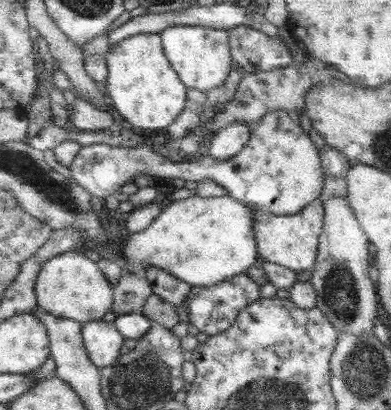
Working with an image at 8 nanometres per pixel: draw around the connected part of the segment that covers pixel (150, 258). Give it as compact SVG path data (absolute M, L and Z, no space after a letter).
M231 195L225 197L207 198L205 196L190 196L173 201L163 213L145 231L131 232L122 255L128 261L127 269L141 275L142 269L156 265L174 273L194 287L211 287L227 282L234 276L247 274L250 268L261 265L259 243L256 238L255 210Z

